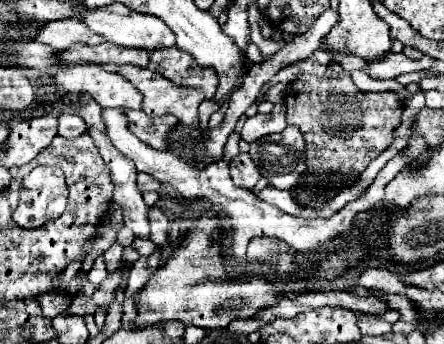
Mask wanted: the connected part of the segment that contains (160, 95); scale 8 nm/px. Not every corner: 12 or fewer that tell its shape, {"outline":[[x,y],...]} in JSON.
{"outline":[[141,66],[119,74],[143,94],[147,116],[199,124],[199,90],[171,84]]}

